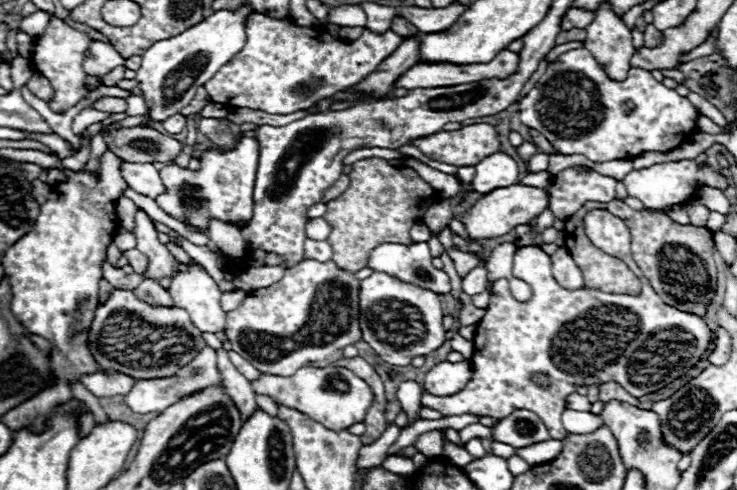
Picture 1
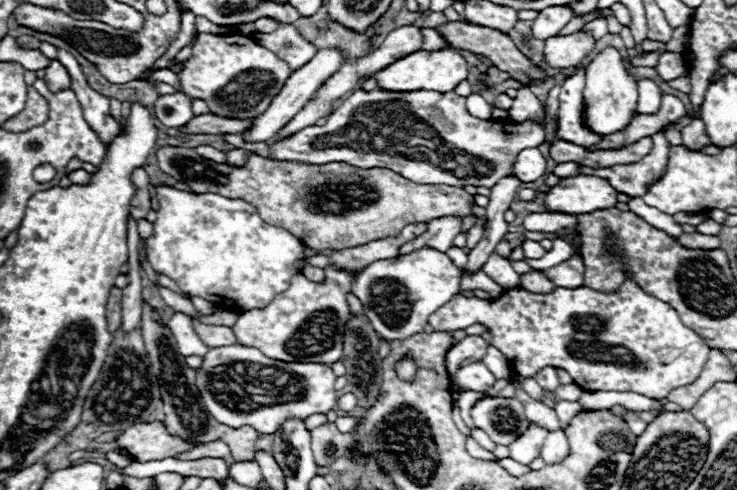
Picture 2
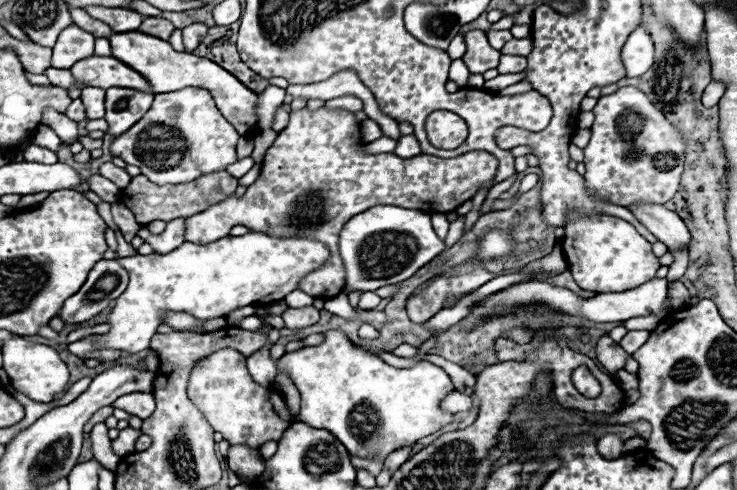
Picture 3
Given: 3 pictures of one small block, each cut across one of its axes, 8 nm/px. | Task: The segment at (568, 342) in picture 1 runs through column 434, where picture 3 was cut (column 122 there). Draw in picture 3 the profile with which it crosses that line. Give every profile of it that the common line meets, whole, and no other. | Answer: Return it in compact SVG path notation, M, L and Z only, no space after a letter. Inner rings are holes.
M126 394L126 396L120 396L112 408L120 408L132 416L138 416L142 420L146 420L152 412L154 412L154 396L152 394Z

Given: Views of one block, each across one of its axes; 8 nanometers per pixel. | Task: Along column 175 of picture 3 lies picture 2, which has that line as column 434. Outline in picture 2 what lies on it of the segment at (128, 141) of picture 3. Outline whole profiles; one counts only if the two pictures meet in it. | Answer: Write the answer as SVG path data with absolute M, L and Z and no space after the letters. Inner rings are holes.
M382 88L364 92L356 90L328 116L324 126L302 128L294 136L270 144L276 160L298 160L308 164L348 162L358 168L388 168L414 184L448 184L448 186L486 186L492 188L500 178L512 172L514 156L530 146L544 142L544 124L512 122L512 120L478 120L468 114L464 98L454 92L388 92Z

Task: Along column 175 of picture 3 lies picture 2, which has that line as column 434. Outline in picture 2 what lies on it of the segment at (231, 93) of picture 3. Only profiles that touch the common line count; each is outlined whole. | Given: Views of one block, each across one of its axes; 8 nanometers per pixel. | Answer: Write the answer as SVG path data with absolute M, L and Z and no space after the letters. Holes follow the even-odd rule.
M444 48L444 50L418 50L412 52L394 64L386 66L382 72L376 72L374 78L378 80L380 88L392 90L392 92L410 92L410 90L436 90L436 92L450 92L454 90L462 80L468 78L468 64L464 56L456 48Z

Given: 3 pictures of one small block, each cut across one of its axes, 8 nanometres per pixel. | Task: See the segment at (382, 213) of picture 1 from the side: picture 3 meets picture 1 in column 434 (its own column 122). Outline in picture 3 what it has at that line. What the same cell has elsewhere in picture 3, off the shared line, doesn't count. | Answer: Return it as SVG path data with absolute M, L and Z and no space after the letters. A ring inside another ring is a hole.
M226 170L204 174L204 176L200 176L192 182L186 182L186 184L166 184L166 186L152 184L146 176L136 176L128 184L128 188L122 190L120 202L126 204L134 212L138 224L146 226L154 220L166 220L168 222L168 220L174 220L174 218L194 216L196 212L202 212L204 208L224 200L224 196L232 194L236 190L236 186L238 186L238 180L232 178Z

